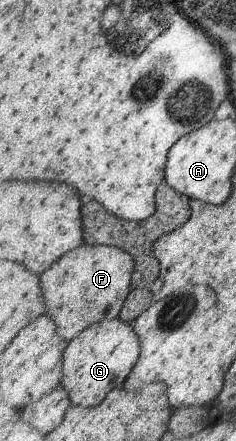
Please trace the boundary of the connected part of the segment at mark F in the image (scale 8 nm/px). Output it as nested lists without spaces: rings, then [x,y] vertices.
[[[86,245],[66,255],[43,274],[48,315],[58,323],[68,343],[94,324],[121,316],[132,293],[133,272],[135,258],[130,252],[113,245]]]

